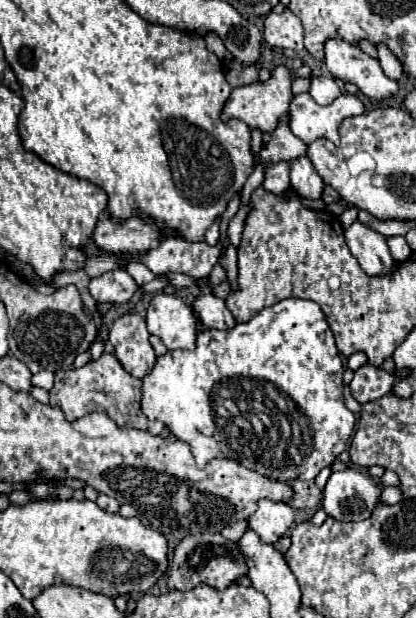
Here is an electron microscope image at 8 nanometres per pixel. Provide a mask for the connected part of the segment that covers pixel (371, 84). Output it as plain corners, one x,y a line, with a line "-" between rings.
328,38
324,42
324,62
336,78
356,84
368,98
382,100
398,92
398,84
386,78
376,58
342,38

